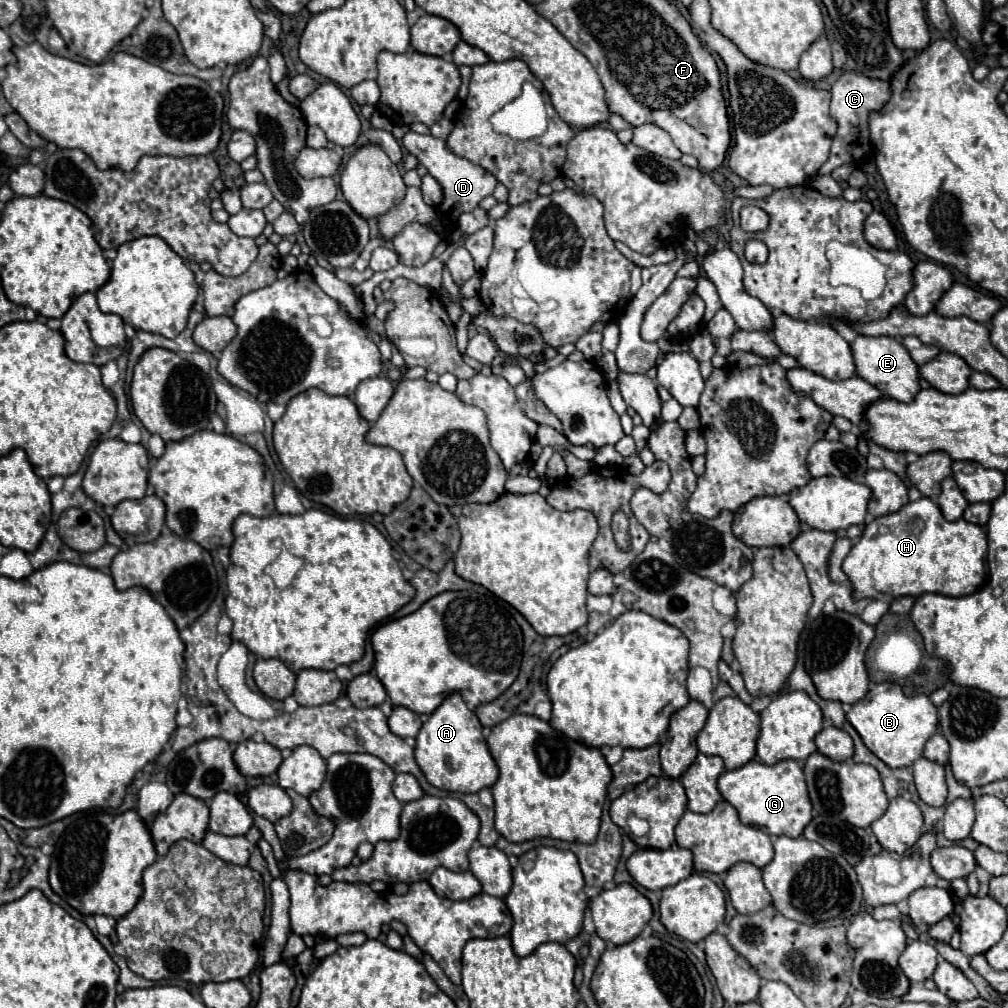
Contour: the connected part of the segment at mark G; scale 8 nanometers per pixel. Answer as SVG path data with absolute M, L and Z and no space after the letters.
M749 760L737 770L723 772L717 786L721 796L735 806L743 824L759 826L767 834L801 836L803 828L811 822L811 802L807 796L803 768L795 760L781 760L773 766Z

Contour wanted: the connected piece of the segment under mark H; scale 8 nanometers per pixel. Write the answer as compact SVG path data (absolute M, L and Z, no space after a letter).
M931 498L905 504L901 510L879 516L865 526L861 540L843 562L843 572L853 582L853 596L893 600L899 596L921 596L925 592L945 596L967 596L987 580L987 534L979 524L963 518L949 522Z

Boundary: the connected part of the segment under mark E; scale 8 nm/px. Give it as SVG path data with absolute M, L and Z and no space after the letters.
M859 334L851 342L853 358L855 358L855 374L875 388L883 392L887 398L895 398L899 402L911 402L913 396L919 392L919 376L917 364L911 360L909 352L891 336L863 336Z

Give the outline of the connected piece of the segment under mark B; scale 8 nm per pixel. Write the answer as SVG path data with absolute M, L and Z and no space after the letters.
M895 682L875 684L863 700L853 704L847 720L859 732L863 744L889 768L911 766L923 754L925 742L937 732L937 708L925 694L905 696Z

